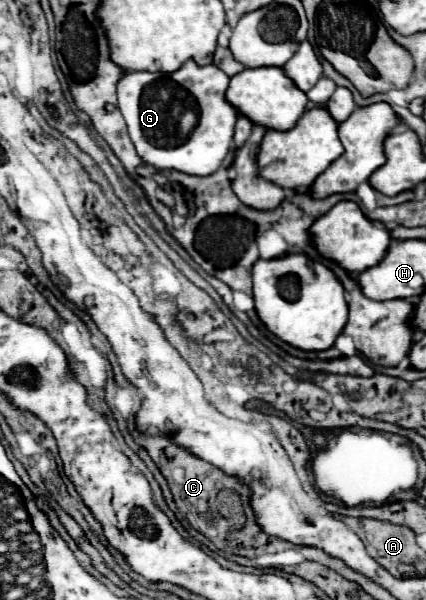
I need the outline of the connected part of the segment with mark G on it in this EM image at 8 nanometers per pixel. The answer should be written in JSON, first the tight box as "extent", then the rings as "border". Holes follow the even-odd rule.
{"extent":[117,60,237,176],"border":[[[187,60],[179,70],[171,74],[153,74],[153,72],[125,72],[117,84],[117,106],[127,122],[131,142],[139,158],[163,170],[177,170],[191,176],[209,176],[213,174],[225,154],[233,146],[233,128],[237,122],[235,108],[225,100],[225,90],[229,86],[229,76],[209,66],[197,66],[193,60]],[[193,112],[197,122],[193,130],[179,132],[181,114]]]}

